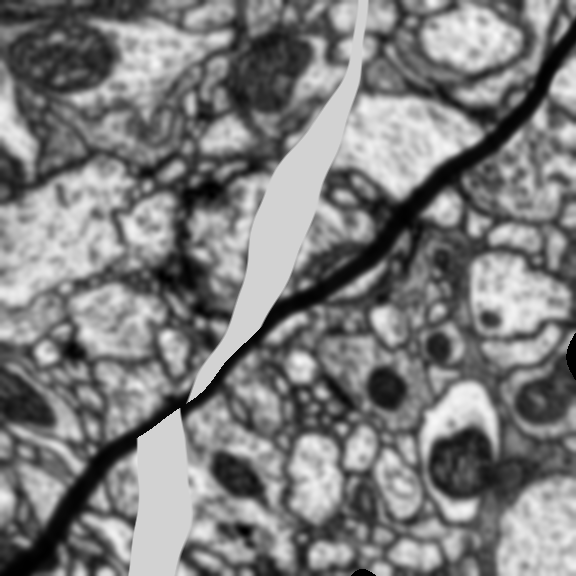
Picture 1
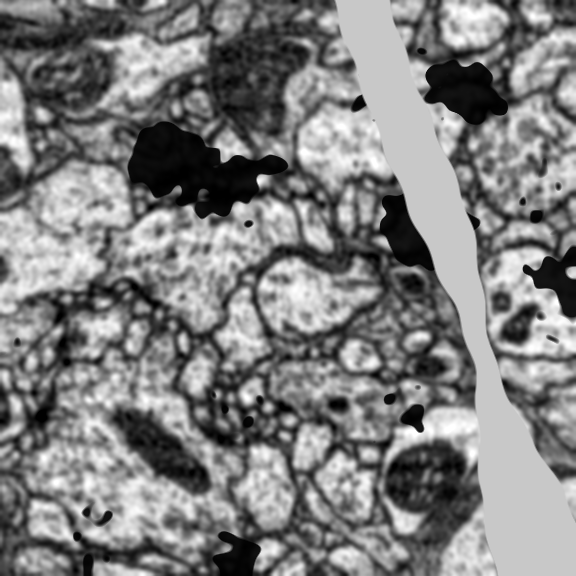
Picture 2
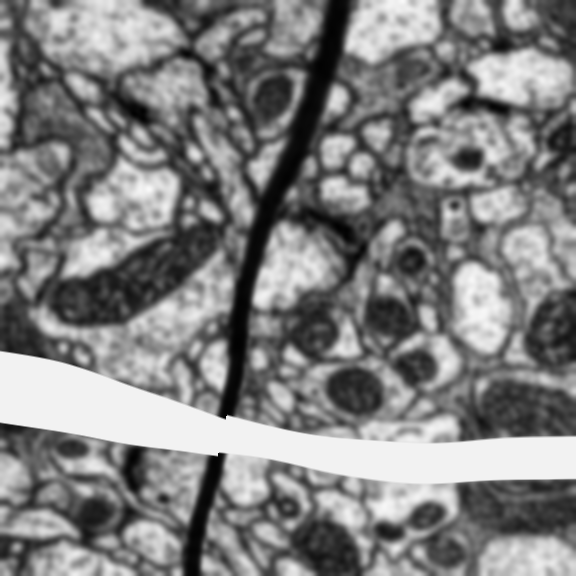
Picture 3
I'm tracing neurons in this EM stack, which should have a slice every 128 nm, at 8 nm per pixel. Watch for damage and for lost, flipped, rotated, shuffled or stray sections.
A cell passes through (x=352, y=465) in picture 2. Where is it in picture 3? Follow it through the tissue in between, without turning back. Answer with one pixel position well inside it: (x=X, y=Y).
(x=334, y=544)

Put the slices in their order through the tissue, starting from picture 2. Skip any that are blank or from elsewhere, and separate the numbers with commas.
2, 1, 3

